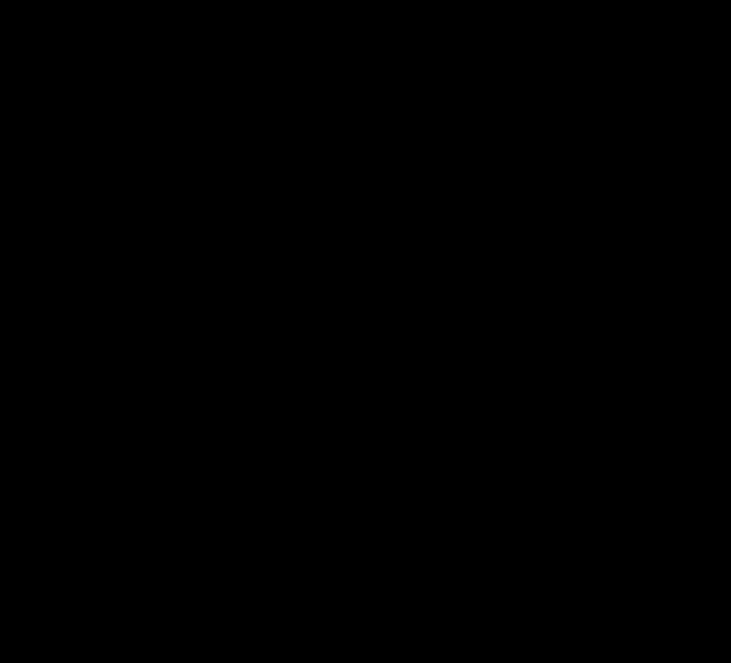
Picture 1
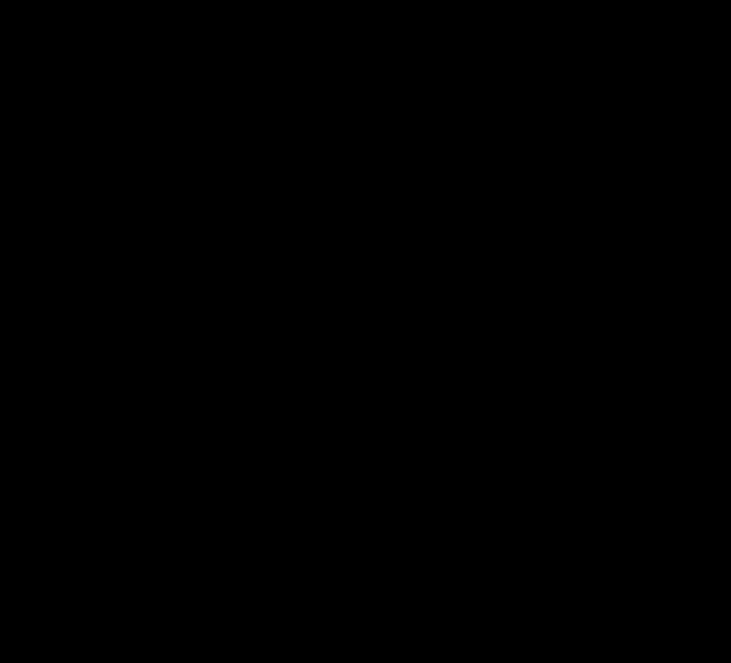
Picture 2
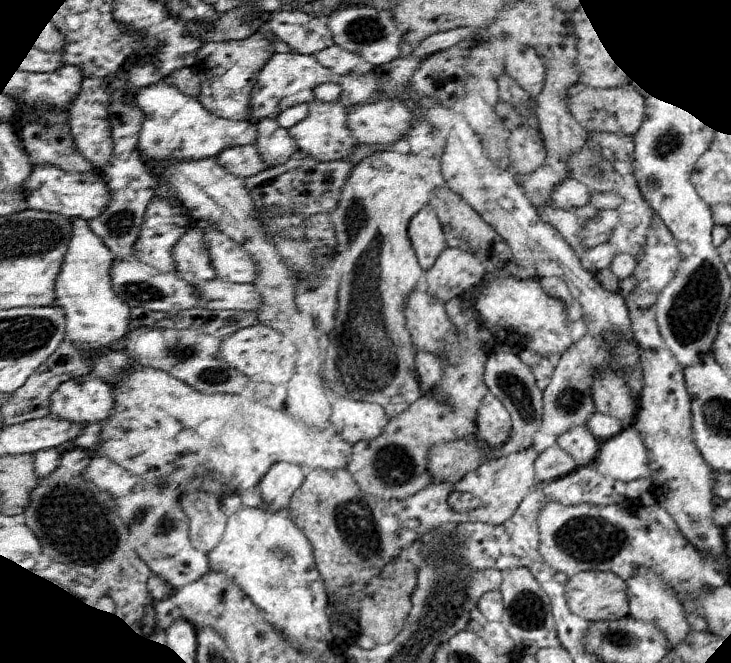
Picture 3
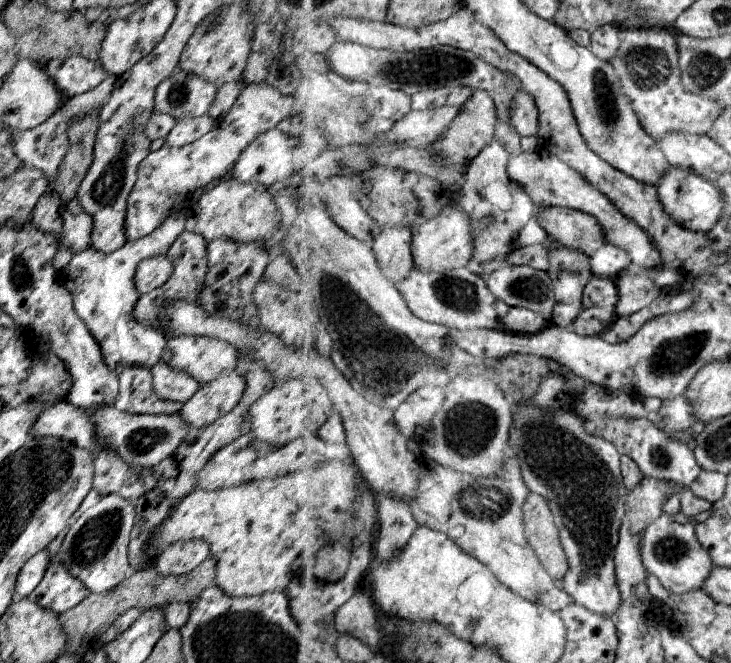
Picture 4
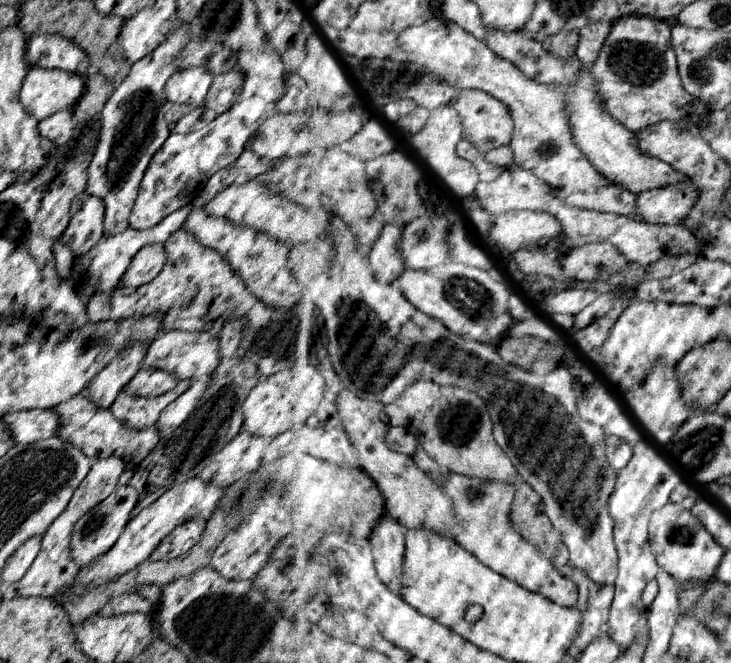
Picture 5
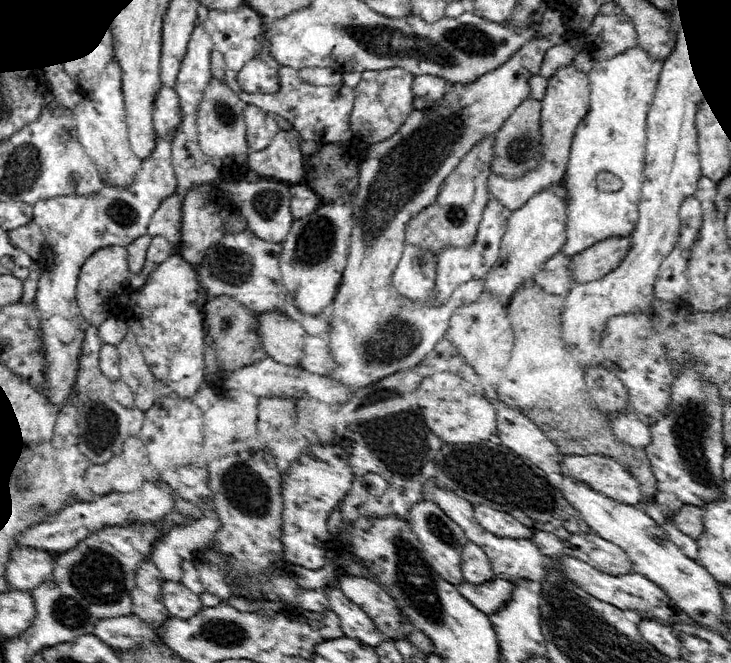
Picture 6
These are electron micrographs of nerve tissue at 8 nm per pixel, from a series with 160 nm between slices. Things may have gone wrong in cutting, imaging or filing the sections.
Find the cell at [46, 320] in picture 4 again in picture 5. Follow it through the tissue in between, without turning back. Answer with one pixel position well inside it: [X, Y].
[15, 231]

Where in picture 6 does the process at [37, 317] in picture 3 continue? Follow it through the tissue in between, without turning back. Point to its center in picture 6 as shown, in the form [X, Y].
[588, 547]

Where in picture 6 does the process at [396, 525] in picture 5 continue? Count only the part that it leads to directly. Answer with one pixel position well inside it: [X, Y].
[593, 262]

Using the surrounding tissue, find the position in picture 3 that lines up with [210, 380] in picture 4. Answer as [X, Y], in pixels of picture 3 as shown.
[212, 276]

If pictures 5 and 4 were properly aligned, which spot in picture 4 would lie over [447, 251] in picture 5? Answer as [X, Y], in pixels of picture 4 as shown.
[449, 264]

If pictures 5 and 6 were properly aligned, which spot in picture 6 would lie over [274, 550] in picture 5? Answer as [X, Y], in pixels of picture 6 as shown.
[605, 379]

